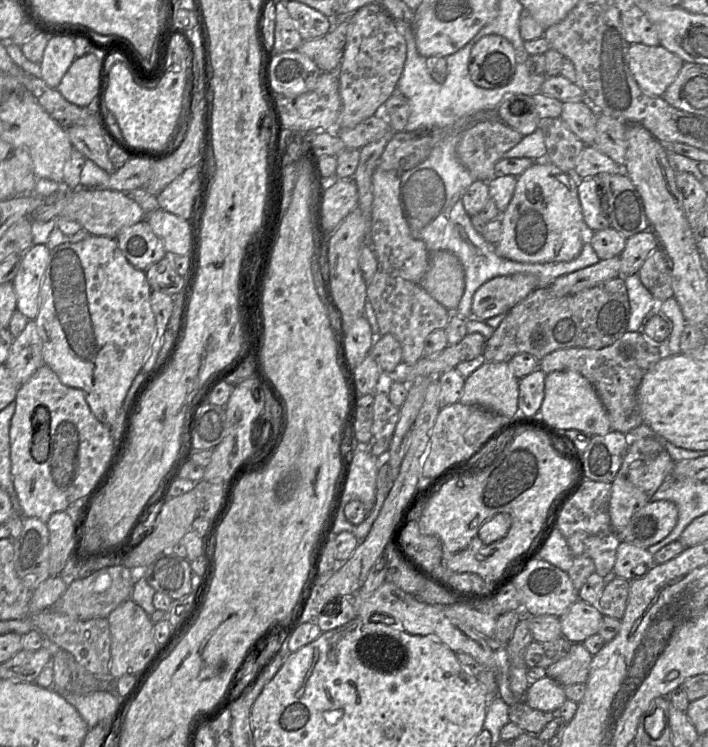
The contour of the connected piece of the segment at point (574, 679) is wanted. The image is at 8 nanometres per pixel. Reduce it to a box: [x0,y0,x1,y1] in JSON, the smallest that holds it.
[546,643,593,686]

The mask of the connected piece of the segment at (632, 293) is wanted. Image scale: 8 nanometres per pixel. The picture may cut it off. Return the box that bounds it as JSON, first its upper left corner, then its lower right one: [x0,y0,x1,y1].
[624,273,657,332]

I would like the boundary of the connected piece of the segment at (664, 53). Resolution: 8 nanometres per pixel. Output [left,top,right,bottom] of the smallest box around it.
[629,44,684,97]

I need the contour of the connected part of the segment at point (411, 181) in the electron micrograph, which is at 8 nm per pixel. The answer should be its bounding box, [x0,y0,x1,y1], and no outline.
[399,134,600,339]

